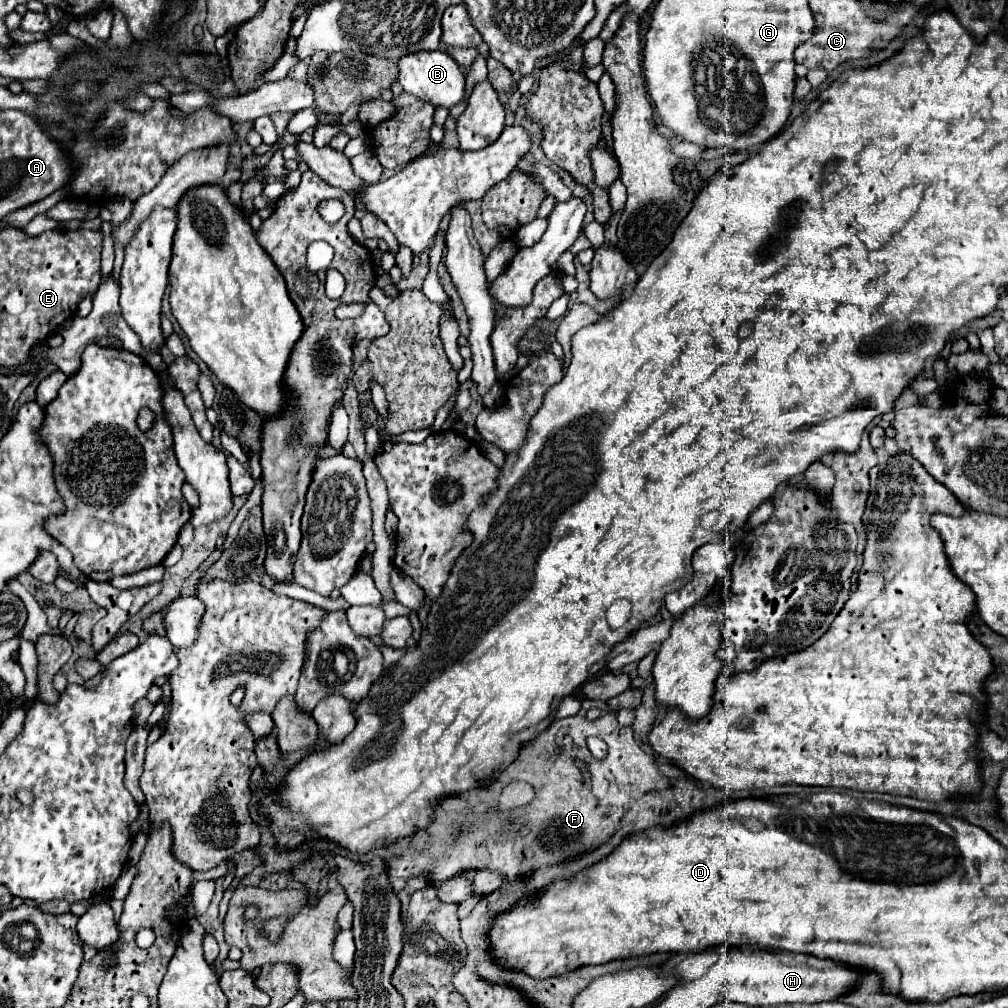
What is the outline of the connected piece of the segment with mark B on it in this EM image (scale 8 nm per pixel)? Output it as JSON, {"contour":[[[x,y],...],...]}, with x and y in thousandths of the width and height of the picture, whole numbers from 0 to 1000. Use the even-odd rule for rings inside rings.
{"contour":[[[418,50],[416,54],[404,54],[404,58],[394,60],[394,65],[400,89],[418,99],[426,99],[432,105],[449,107],[459,97],[461,73],[455,67],[455,63],[439,50]]]}

